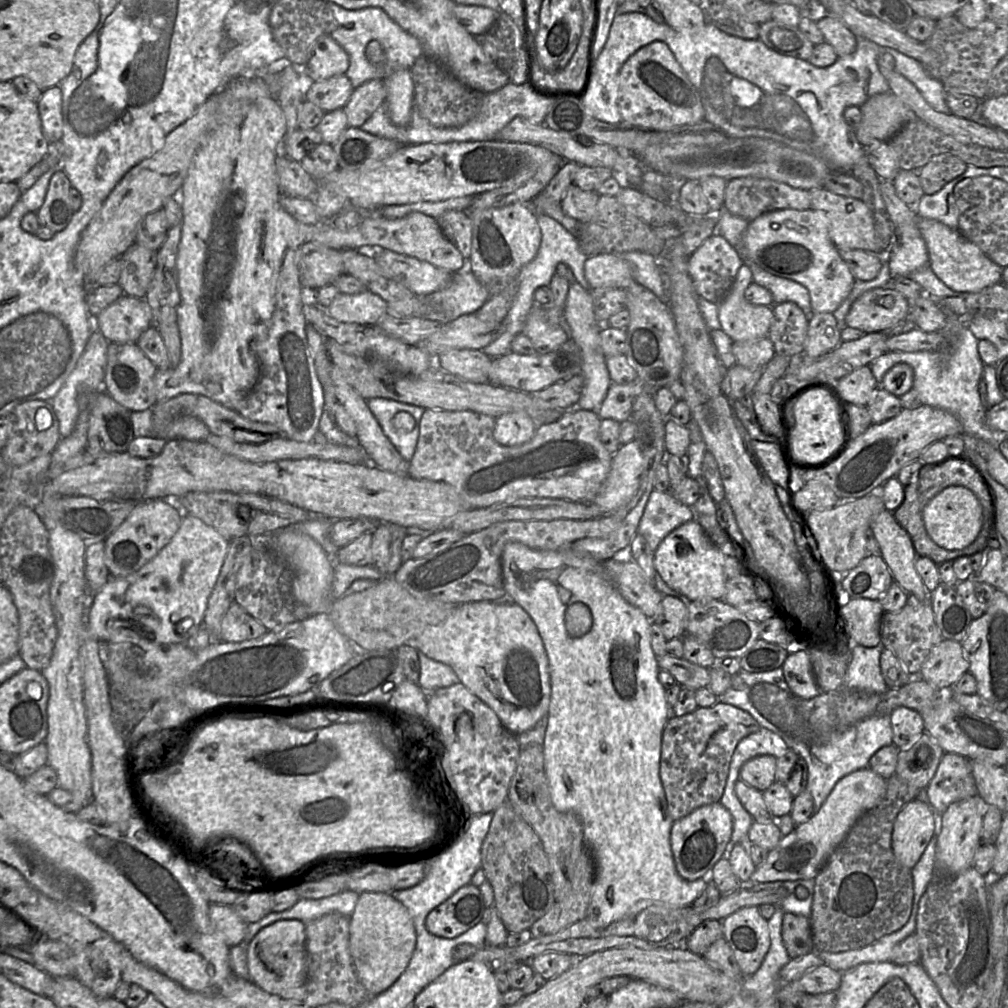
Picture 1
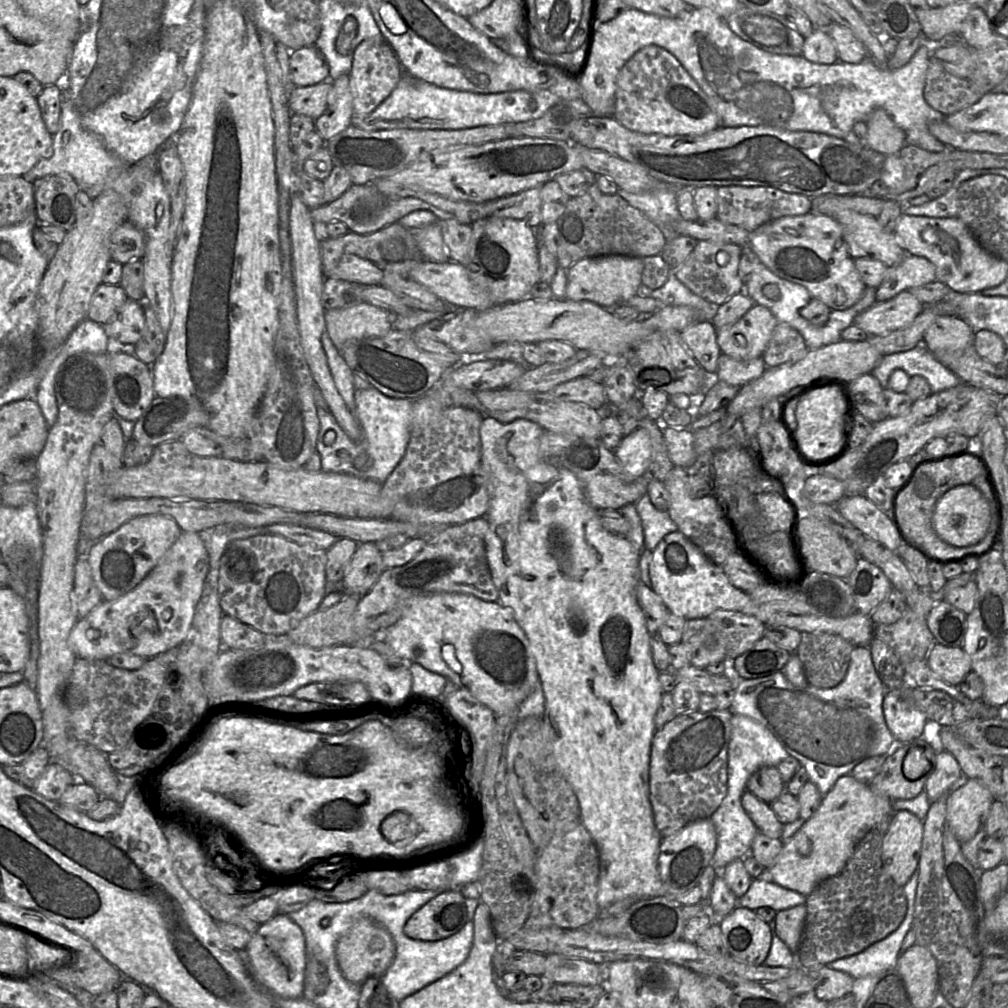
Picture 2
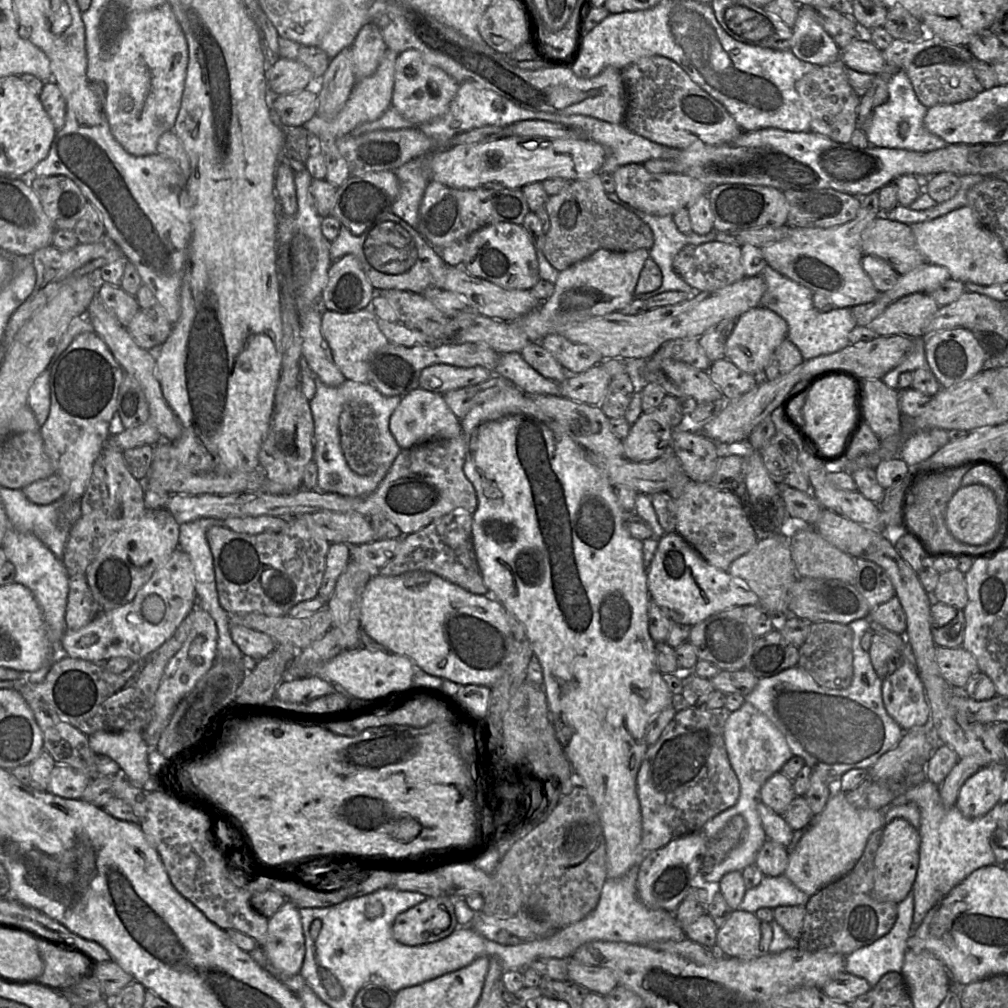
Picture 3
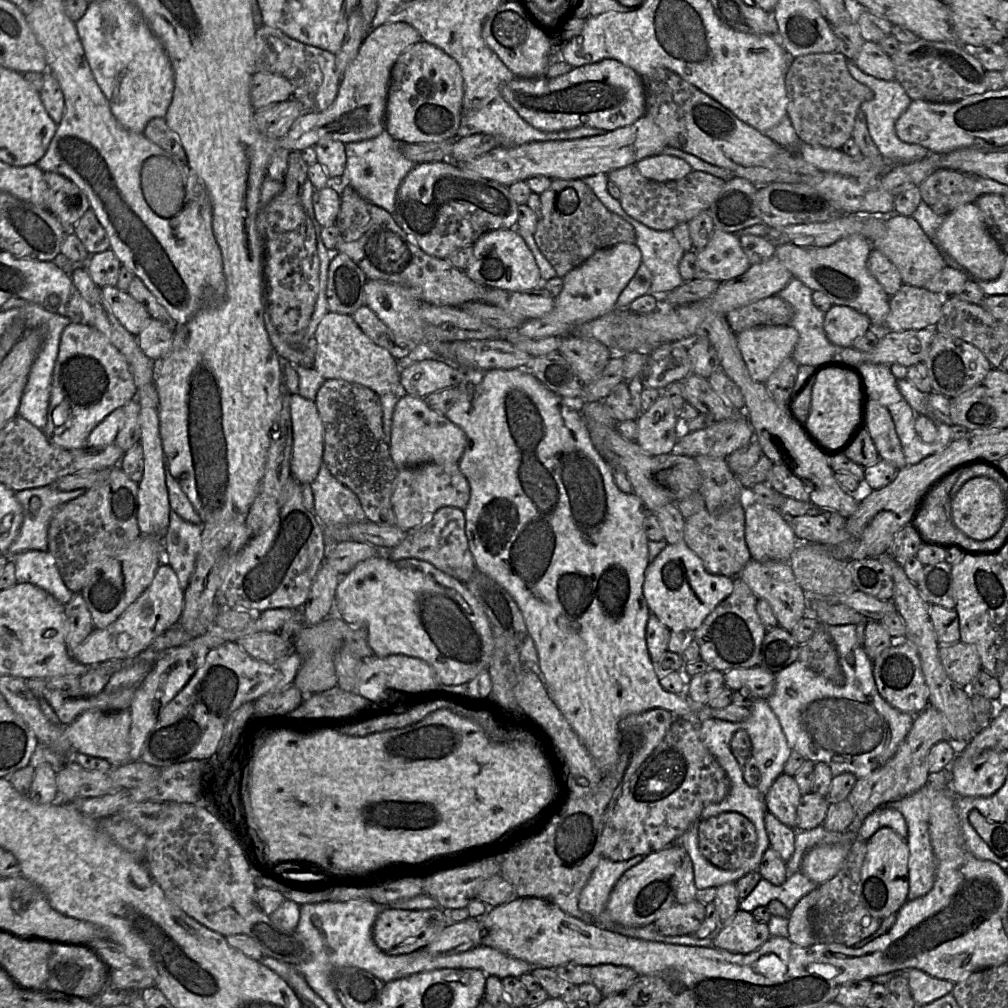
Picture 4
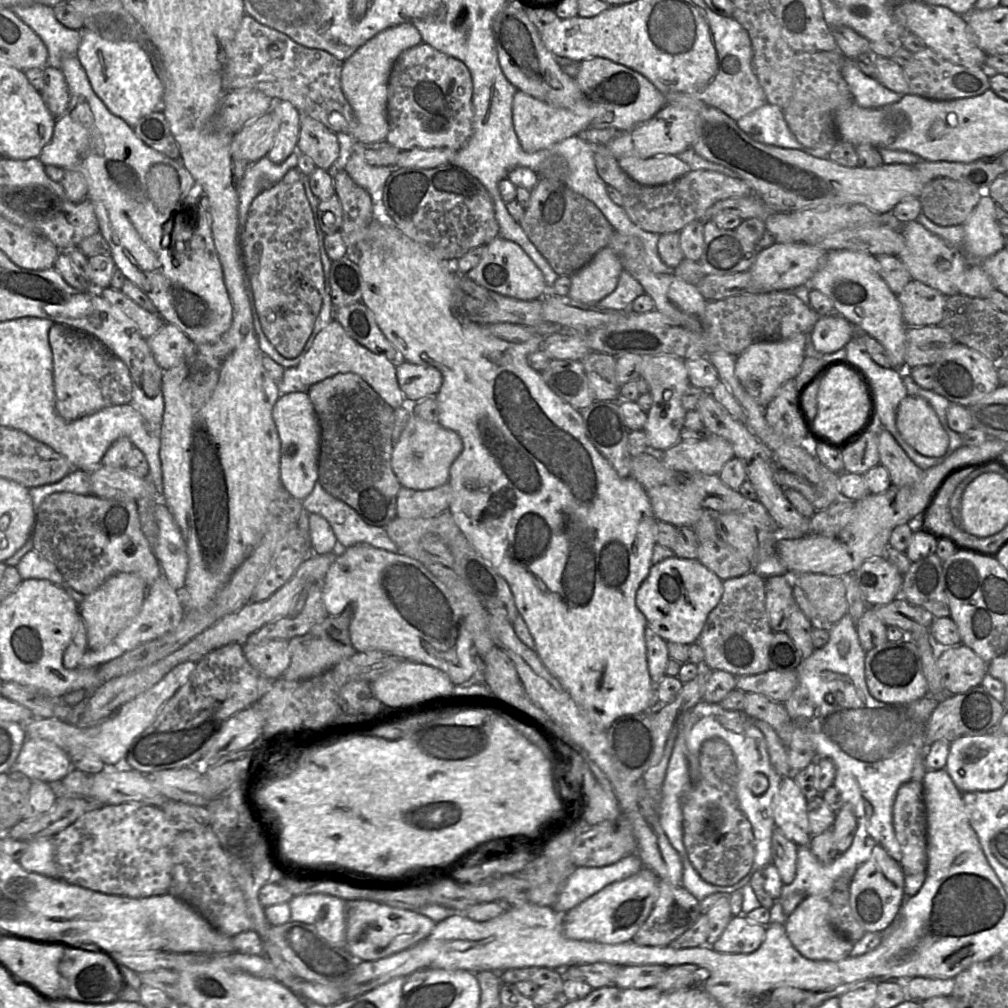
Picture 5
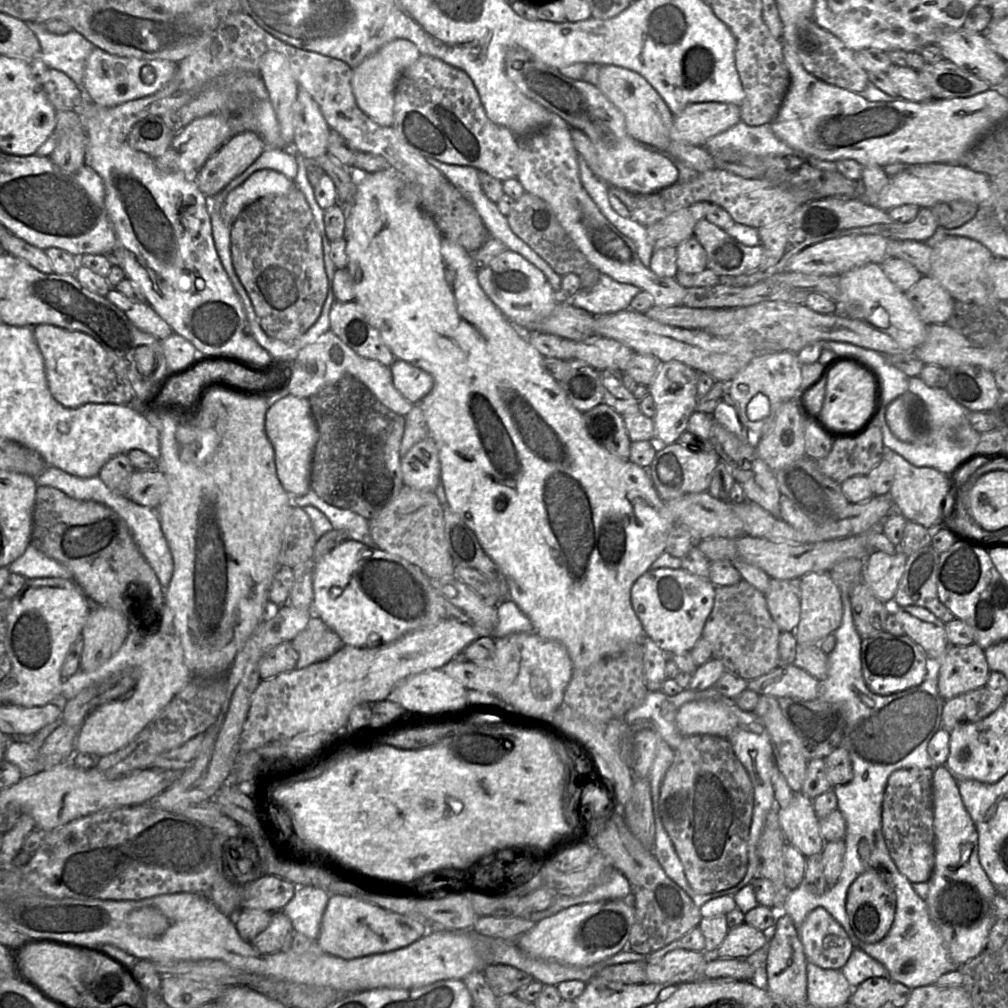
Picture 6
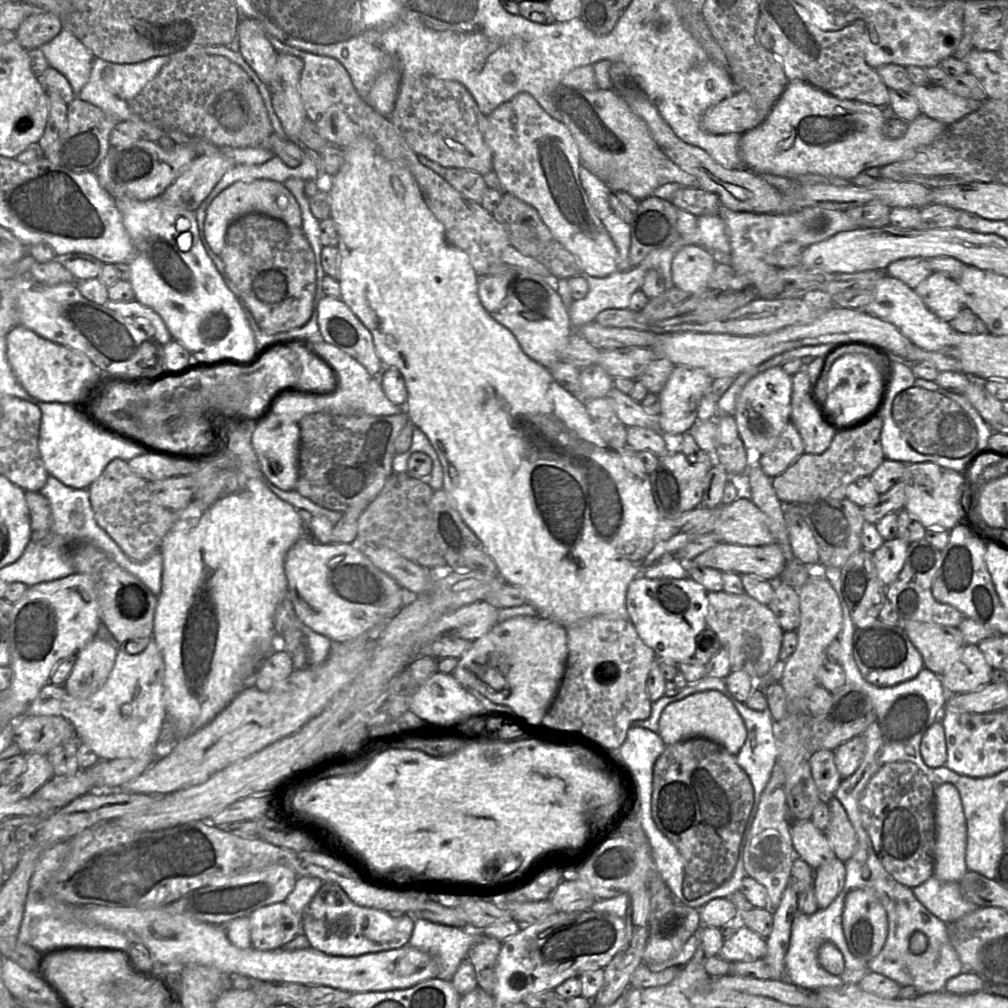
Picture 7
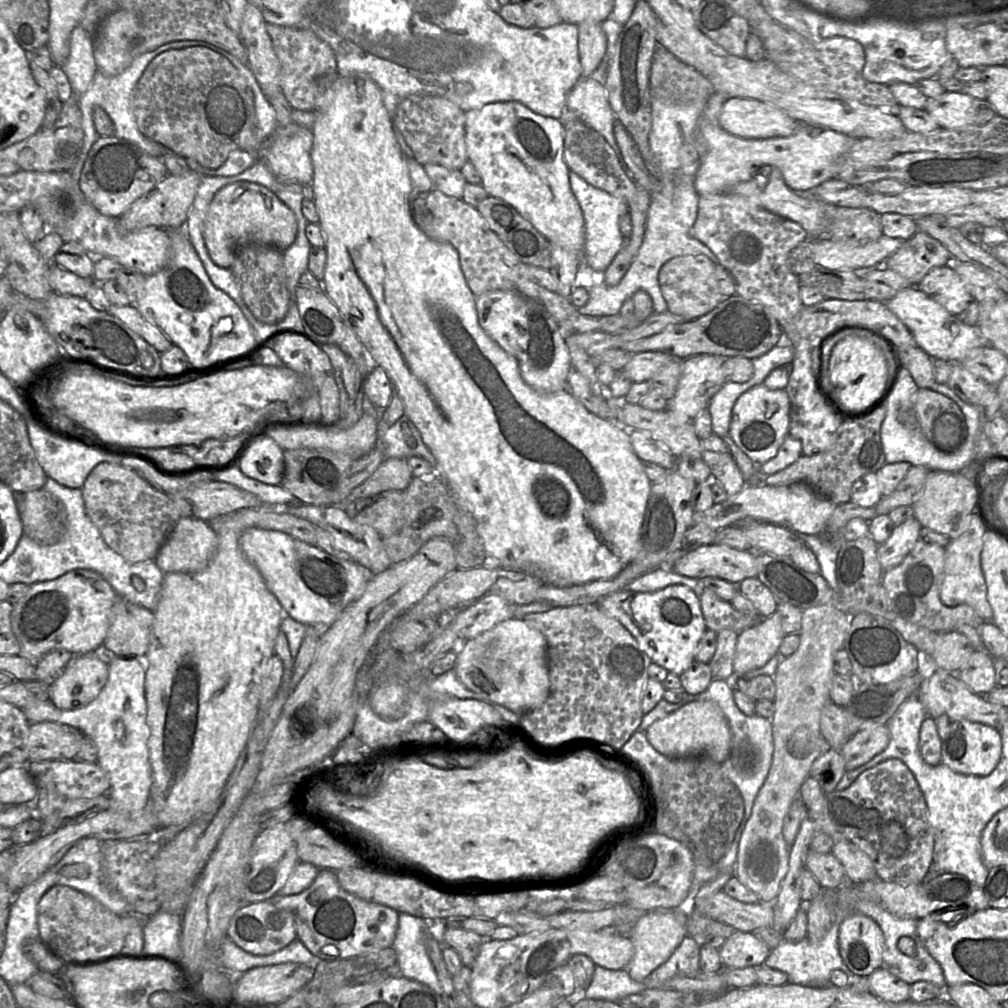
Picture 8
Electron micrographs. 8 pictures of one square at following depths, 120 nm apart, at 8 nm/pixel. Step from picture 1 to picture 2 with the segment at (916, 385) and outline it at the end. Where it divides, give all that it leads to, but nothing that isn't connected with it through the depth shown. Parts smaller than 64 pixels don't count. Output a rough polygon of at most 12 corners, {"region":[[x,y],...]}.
{"region":[[922,343],[883,356],[871,372],[883,388],[896,369],[924,377],[932,393],[962,380]]}

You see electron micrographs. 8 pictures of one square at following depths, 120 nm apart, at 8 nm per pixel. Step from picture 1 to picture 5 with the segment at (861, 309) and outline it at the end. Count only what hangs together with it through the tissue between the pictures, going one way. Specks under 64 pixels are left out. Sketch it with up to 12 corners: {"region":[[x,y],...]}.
{"region":[[911,280],[897,298],[908,328],[940,325],[947,298]]}

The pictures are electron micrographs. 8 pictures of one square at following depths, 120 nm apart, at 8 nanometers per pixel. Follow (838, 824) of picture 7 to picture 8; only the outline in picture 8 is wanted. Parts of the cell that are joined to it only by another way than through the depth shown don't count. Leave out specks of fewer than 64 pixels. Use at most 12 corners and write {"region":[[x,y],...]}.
{"region":[[835,841],[832,853],[847,881],[878,878],[872,860],[851,841]]}

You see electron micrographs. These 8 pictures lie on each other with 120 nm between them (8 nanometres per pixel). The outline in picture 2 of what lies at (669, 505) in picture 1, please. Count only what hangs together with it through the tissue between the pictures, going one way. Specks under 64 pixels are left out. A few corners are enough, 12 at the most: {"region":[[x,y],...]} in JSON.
{"region":[[647,493],[634,504],[646,549],[654,551],[678,531],[669,512],[657,510]]}

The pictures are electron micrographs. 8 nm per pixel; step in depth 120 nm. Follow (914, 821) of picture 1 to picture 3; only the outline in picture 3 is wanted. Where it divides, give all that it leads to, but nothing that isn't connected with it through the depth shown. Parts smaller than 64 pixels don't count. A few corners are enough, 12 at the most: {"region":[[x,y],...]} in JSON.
{"region":[[902,818],[883,827],[873,894],[899,904],[919,863],[918,829]]}

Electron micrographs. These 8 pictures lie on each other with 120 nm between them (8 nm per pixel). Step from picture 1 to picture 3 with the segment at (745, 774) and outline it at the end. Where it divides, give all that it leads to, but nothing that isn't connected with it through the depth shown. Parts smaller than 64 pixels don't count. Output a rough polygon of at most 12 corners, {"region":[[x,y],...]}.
{"region":[[782,771],[760,790],[760,801],[781,816],[795,796]]}

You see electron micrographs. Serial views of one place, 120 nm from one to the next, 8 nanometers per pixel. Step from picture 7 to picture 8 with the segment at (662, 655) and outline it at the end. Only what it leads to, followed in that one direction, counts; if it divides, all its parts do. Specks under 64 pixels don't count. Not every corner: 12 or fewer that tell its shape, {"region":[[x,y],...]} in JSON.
{"region":[[690,587],[622,589],[597,605],[680,676],[707,627]]}

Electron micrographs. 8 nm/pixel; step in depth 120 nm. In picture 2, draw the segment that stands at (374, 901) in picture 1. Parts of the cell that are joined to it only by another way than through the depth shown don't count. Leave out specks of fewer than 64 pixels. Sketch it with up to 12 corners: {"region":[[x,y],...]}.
{"region":[[358,920],[337,942],[343,976],[362,985],[395,958],[389,932]]}

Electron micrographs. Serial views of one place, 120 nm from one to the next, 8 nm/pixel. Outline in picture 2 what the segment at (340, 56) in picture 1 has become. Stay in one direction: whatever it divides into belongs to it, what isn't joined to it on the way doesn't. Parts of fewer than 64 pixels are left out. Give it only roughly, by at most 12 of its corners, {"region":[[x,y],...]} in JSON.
{"region":[[314,45],[290,51],[294,87],[329,80]]}

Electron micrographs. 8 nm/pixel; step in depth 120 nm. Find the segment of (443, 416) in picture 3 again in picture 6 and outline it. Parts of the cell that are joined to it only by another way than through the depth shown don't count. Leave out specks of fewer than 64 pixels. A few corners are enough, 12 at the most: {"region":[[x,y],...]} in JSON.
{"region":[[430,437],[400,459],[404,485],[434,491],[439,449]]}

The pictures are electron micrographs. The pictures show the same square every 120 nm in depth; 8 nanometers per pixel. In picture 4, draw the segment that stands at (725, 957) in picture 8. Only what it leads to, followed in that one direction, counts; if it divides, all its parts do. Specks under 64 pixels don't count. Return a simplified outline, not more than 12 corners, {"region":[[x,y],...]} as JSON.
{"region":[[738,909],[722,924],[713,946],[750,953],[770,937],[768,924]]}

